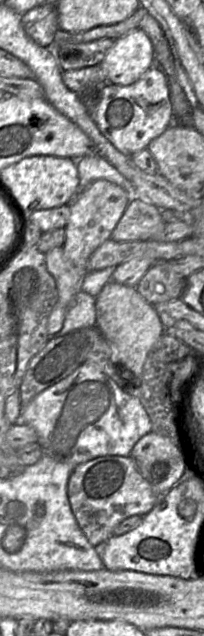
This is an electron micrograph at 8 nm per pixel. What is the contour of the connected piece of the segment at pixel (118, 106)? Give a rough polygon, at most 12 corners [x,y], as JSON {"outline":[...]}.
{"outline":[[152,66],[106,84],[90,112],[124,155],[174,123],[168,79]]}

